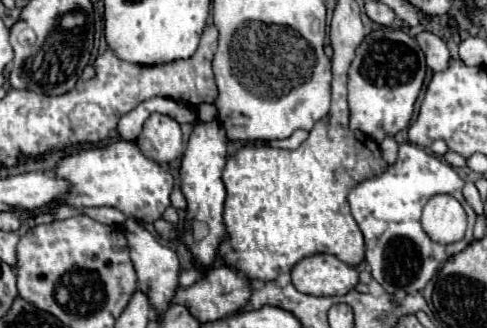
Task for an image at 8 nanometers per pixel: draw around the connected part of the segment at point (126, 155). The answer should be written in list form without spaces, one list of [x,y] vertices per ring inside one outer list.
[[[118,140],[104,148],[86,148],[74,156],[66,156],[58,162],[58,176],[70,180],[74,188],[60,198],[64,204],[78,208],[86,206],[112,206],[130,218],[152,224],[162,218],[162,212],[170,206],[170,192],[174,186],[172,176],[164,174],[162,168],[142,156],[134,142]]]

